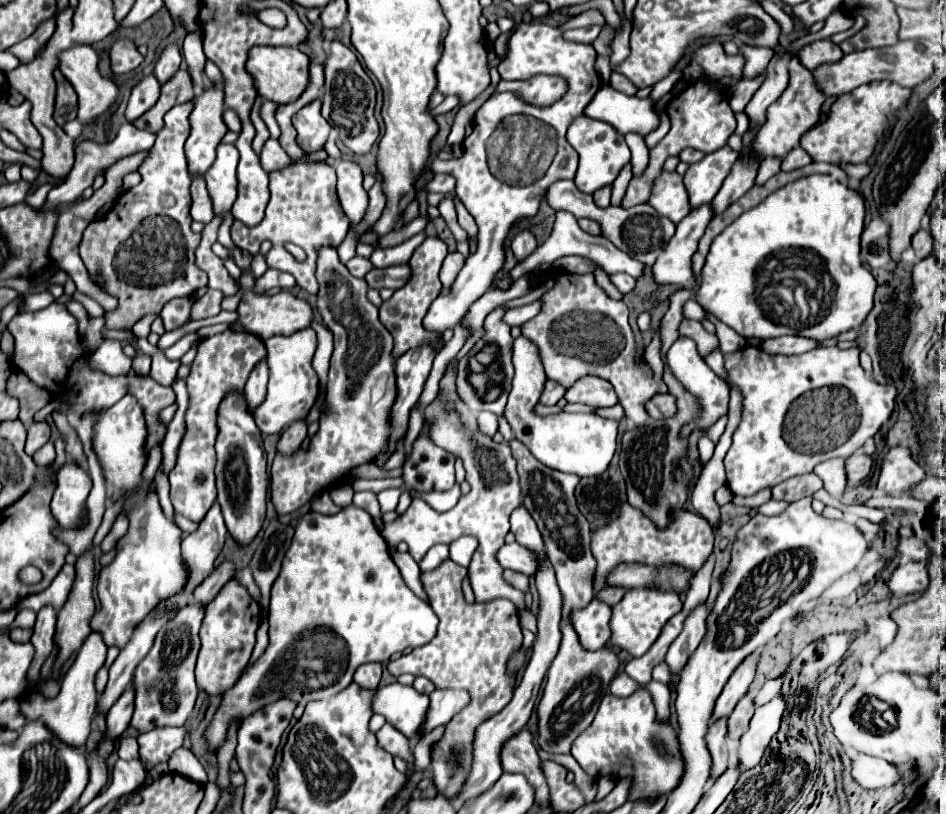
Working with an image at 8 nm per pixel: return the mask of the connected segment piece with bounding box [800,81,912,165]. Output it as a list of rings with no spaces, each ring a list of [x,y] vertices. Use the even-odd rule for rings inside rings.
[[[872,81],[860,85],[852,93],[840,95],[832,103],[826,121],[804,133],[800,139],[800,147],[812,157],[812,161],[824,161],[832,165],[866,163],[890,123],[890,113],[900,109],[910,99],[910,93],[912,91],[908,87],[896,85],[892,81]]]

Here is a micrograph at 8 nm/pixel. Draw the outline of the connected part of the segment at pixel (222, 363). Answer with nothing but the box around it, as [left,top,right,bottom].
[170,331,266,523]

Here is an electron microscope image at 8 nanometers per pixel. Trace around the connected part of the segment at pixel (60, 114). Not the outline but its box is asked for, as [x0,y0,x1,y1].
[54,71,78,125]

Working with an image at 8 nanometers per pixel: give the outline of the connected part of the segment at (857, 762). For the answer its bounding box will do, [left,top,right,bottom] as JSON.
[852,753,900,789]

